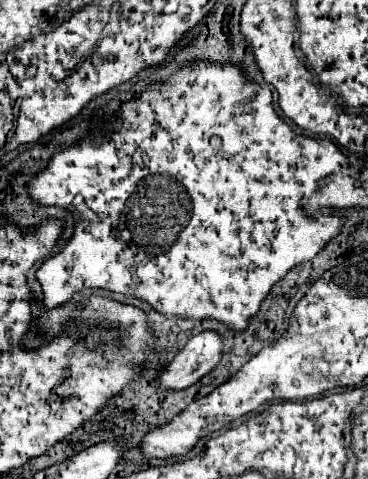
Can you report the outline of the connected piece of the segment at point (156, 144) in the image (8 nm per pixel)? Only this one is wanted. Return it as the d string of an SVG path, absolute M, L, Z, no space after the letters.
M193 62L183 66L175 76L165 80L163 84L153 84L149 90L145 90L137 100L131 104L125 104L119 110L115 126L111 124L111 130L105 130L99 142L83 142L77 146L71 146L65 152L59 152L51 158L49 166L29 182L31 198L39 204L47 206L63 206L71 212L75 212L75 234L69 240L69 244L59 252L57 256L43 262L39 272L35 274L43 288L43 302L47 308L61 306L71 298L73 292L83 288L103 288L113 290L137 298L145 298L153 308L157 308L163 314L179 314L187 318L215 318L223 324L227 324L233 330L245 330L251 316L257 314L263 298L269 294L273 284L281 280L293 266L311 260L341 228L345 226L345 218L337 218L333 214L319 212L317 218L307 218L301 210L301 200L311 196L317 188L317 180L345 172L349 166L345 154L327 138L309 138L303 134L295 134L273 110L271 104L271 92L261 90L261 86L247 82L239 70L239 66L233 64L205 64L205 62Z

